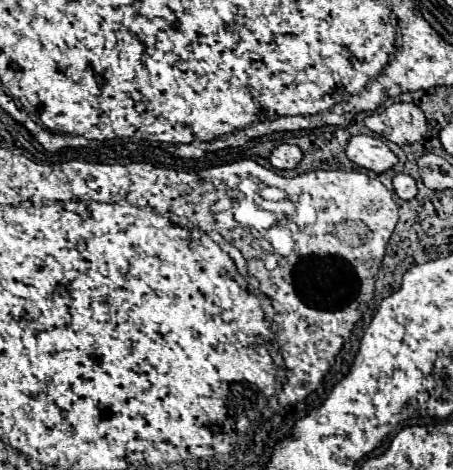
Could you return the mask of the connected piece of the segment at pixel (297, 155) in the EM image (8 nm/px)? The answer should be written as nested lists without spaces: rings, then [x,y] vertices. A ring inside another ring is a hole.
[[[278,145],[272,153],[270,153],[270,159],[272,167],[276,169],[292,169],[296,167],[300,161],[302,161],[302,151],[296,147],[296,145]]]

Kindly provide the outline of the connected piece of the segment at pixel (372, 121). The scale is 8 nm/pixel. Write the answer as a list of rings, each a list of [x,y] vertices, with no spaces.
[[[412,101],[392,103],[380,113],[366,117],[366,127],[396,145],[412,145],[420,141],[428,129],[424,111]]]

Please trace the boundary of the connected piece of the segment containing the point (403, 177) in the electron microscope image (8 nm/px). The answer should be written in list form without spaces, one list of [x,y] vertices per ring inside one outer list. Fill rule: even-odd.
[[[396,173],[392,183],[394,183],[394,191],[396,191],[396,195],[400,199],[414,199],[414,195],[416,195],[416,181],[410,175]]]

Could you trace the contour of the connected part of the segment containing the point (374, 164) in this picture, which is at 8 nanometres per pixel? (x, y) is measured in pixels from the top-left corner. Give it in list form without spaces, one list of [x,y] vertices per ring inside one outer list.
[[[354,135],[348,139],[346,155],[352,163],[370,169],[374,173],[382,173],[398,163],[396,155],[388,149],[382,139],[370,135]]]

